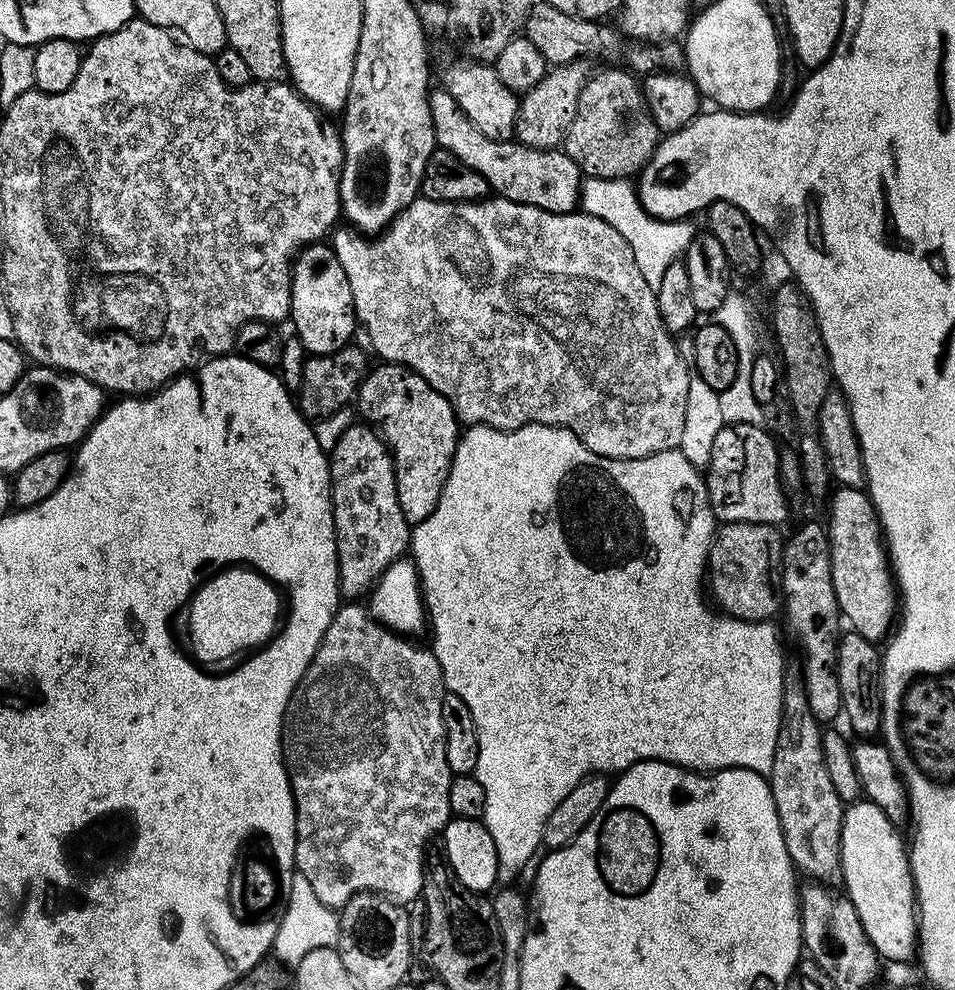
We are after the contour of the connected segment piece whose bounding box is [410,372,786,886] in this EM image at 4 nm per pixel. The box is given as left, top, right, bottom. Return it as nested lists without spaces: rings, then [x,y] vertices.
[[[694,372],[690,378],[689,393],[687,395],[685,429],[682,430],[682,442],[678,450],[671,452],[650,454],[646,458],[638,458],[637,460],[619,460],[594,454],[594,450],[586,447],[582,440],[579,440],[574,433],[567,432],[565,428],[551,428],[545,424],[528,424],[525,428],[516,428],[512,432],[500,432],[496,428],[472,426],[461,435],[457,443],[456,453],[452,459],[452,469],[446,478],[446,486],[442,490],[442,498],[438,502],[438,506],[434,506],[434,510],[430,514],[430,518],[426,518],[426,522],[422,522],[412,528],[410,556],[415,563],[416,573],[420,575],[420,590],[424,598],[426,620],[430,625],[430,632],[432,628],[430,647],[438,658],[438,666],[442,666],[445,689],[458,694],[458,698],[462,698],[462,702],[466,702],[466,706],[470,706],[470,714],[474,714],[474,726],[478,726],[478,762],[476,763],[474,774],[478,778],[478,782],[482,782],[482,790],[486,790],[486,810],[482,817],[482,823],[490,830],[490,838],[494,838],[494,850],[498,850],[498,874],[496,879],[501,885],[511,885],[515,881],[512,879],[523,870],[524,864],[530,863],[529,865],[531,865],[533,863],[532,855],[535,854],[536,847],[539,849],[542,844],[540,835],[544,829],[546,818],[550,818],[550,814],[554,814],[555,808],[558,807],[558,802],[562,802],[562,798],[566,798],[566,794],[570,794],[570,790],[574,790],[574,786],[578,786],[578,782],[582,782],[587,776],[619,774],[625,768],[629,768],[632,764],[637,764],[643,760],[661,760],[667,764],[676,764],[680,768],[705,774],[719,772],[722,768],[745,768],[765,778],[772,775],[774,746],[778,742],[780,719],[784,713],[786,667],[784,668],[784,656],[780,653],[780,636],[776,633],[775,623],[752,623],[750,621],[736,620],[732,616],[721,614],[719,611],[714,610],[713,605],[706,599],[705,592],[708,554],[711,550],[713,537],[717,534],[718,521],[710,506],[705,477],[702,475],[701,469],[699,472],[695,466],[700,466],[700,468],[707,467],[710,452],[714,446],[714,439],[717,438],[718,430],[723,428],[724,424],[719,410],[719,393],[716,393],[700,375]]]

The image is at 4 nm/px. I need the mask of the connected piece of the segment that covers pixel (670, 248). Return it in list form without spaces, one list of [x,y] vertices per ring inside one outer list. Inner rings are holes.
[[[588,178],[583,181],[580,190],[579,207],[591,216],[602,218],[634,250],[634,262],[638,262],[638,270],[646,278],[648,285],[655,290],[658,282],[662,282],[662,274],[666,274],[666,266],[670,262],[681,259],[688,251],[694,235],[694,229],[688,220],[655,220],[649,212],[640,205],[640,197],[631,179],[597,180]]]

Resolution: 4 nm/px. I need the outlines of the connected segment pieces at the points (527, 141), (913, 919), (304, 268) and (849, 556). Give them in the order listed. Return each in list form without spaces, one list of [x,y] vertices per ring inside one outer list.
[[[583,59],[571,64],[557,64],[549,67],[541,80],[523,93],[520,109],[516,115],[515,139],[528,148],[546,148],[556,150],[563,145],[566,134],[570,130],[570,122],[574,122],[574,114],[578,110],[578,98],[590,69]]]
[[[861,798],[855,804],[845,807],[842,822],[842,881],[843,891],[851,900],[854,910],[858,910],[858,918],[862,922],[862,930],[870,938],[876,955],[888,960],[908,960],[918,952],[918,909],[916,906],[916,886],[912,882],[912,866],[910,852],[900,841],[896,833],[897,825],[884,811],[867,798]]]
[[[327,243],[309,244],[296,253],[292,262],[292,310],[290,324],[293,324],[294,334],[301,340],[305,353],[314,356],[333,356],[338,350],[349,347],[352,335],[358,332],[356,307],[352,305],[350,278],[346,278],[346,270],[336,257],[336,251]]]
[[[843,486],[831,493],[826,507],[834,594],[838,598],[841,617],[846,621],[847,627],[862,634],[862,638],[873,642],[883,641],[894,628],[898,592],[894,587],[894,577],[876,508],[868,499],[867,491]]]

